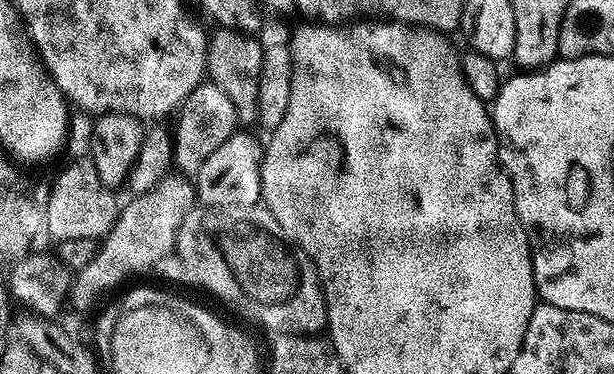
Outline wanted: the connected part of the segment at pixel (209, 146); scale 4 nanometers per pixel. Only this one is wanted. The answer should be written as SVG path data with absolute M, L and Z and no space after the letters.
M203 83L187 95L187 99L175 114L177 126L171 129L173 142L173 164L182 174L195 175L207 158L223 143L227 143L229 136L238 128L239 122L235 115L235 105L219 87L212 83Z

